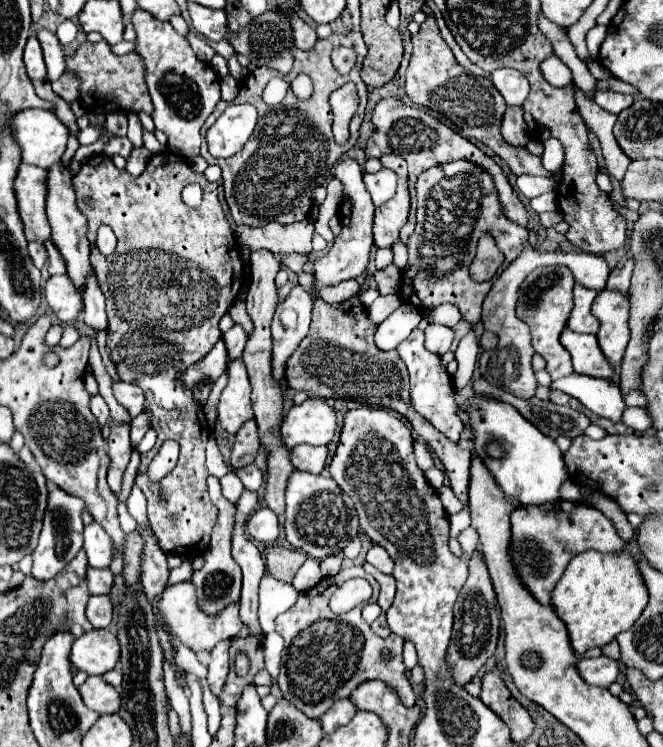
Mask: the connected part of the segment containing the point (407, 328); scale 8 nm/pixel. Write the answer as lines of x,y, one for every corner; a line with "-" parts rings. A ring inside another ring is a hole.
402,304
376,328
376,334
374,334
376,346
380,350
398,348
418,326
420,320
422,320
422,312
412,308
412,304

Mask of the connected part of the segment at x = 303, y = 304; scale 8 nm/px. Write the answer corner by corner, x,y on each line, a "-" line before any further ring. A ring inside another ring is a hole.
302,286
292,288
290,296
278,304
274,320
272,320
272,338
274,338
272,372
278,384
282,386
284,394
286,394
286,384
282,382
284,364
288,356
298,348
302,338
308,334
314,298
316,296

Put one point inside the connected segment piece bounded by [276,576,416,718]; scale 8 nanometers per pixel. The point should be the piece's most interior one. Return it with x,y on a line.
326,656

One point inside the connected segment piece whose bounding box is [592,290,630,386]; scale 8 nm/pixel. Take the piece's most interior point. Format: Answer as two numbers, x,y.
609,307

